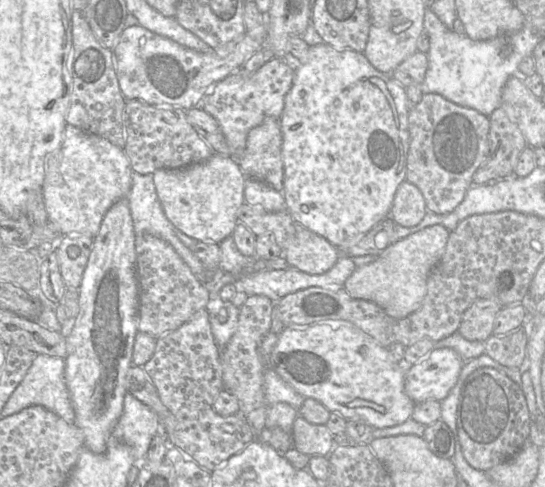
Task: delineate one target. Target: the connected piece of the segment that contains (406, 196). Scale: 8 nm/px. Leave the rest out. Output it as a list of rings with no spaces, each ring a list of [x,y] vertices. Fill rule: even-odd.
[[[403,181],[398,187],[392,202],[390,217],[404,227],[418,225],[427,212],[426,202],[420,189]]]

